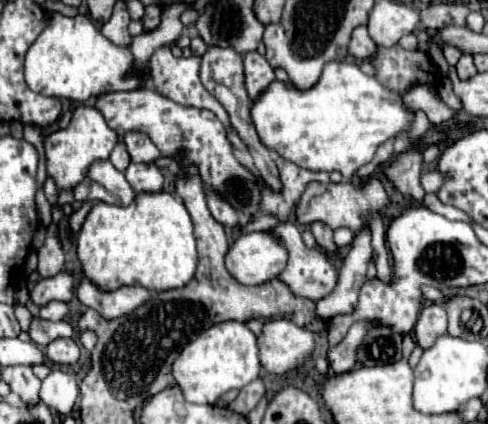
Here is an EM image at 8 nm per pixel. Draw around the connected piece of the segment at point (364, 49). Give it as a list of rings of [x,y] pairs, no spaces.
[[[361,25],[353,31],[351,35],[351,43],[349,43],[349,55],[363,61],[363,59],[373,59],[377,55],[377,45],[373,43],[373,39],[367,33],[367,27]]]

